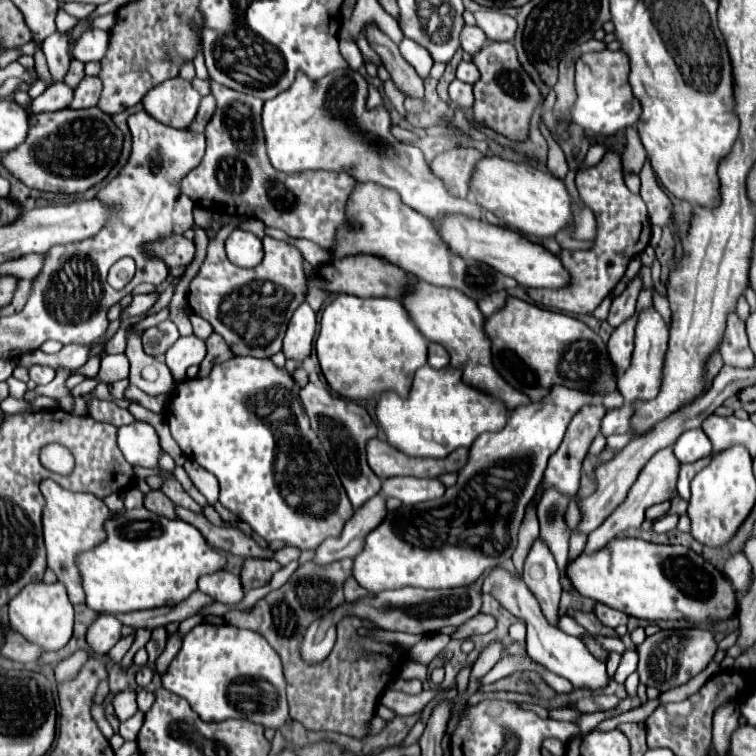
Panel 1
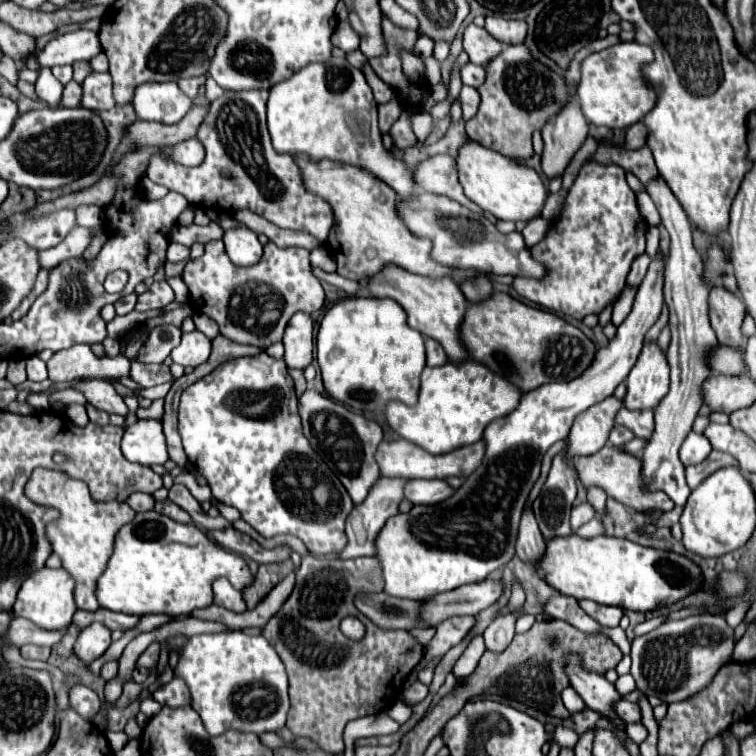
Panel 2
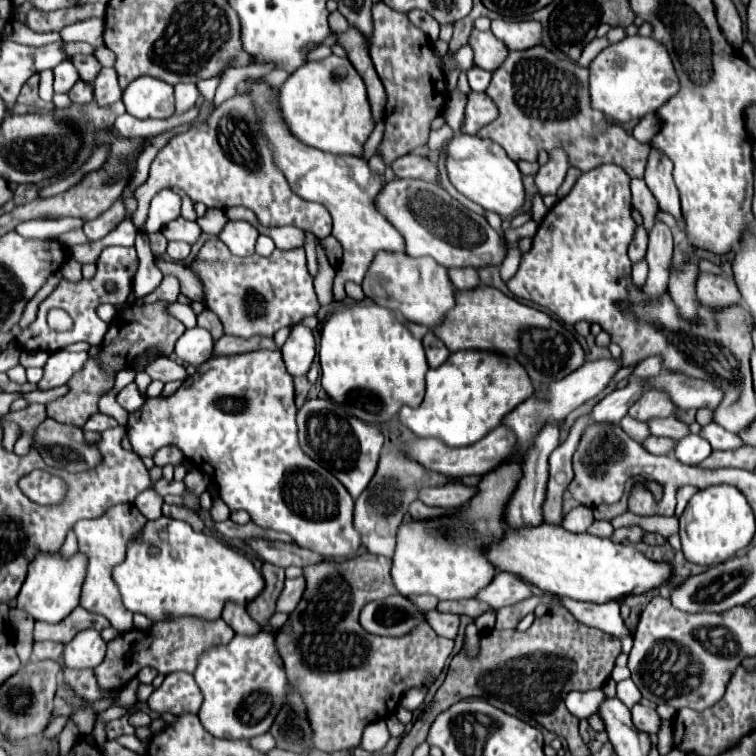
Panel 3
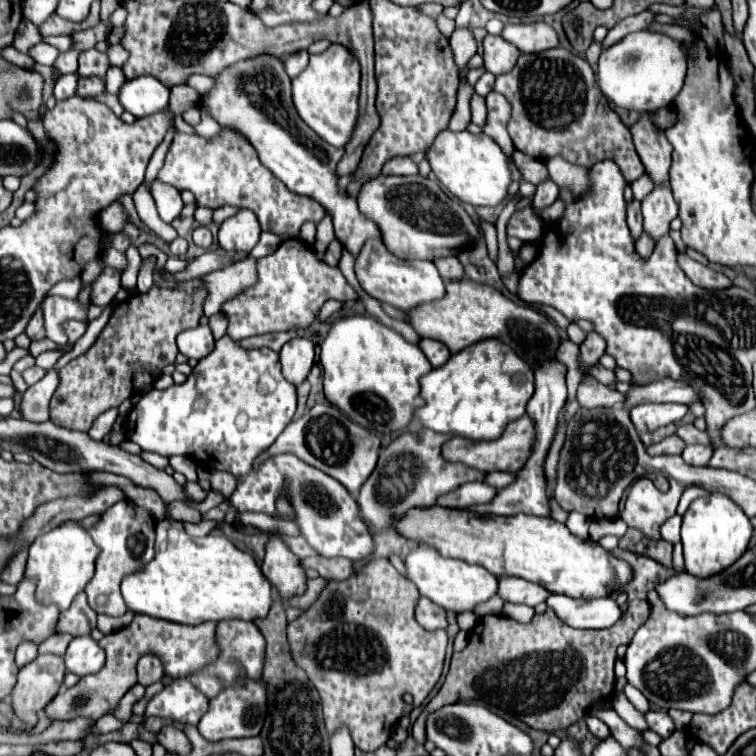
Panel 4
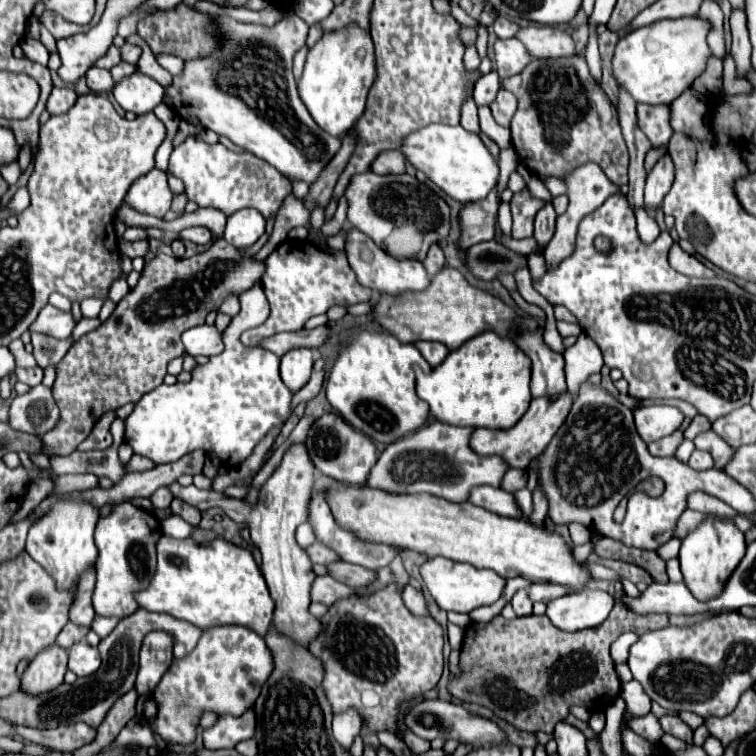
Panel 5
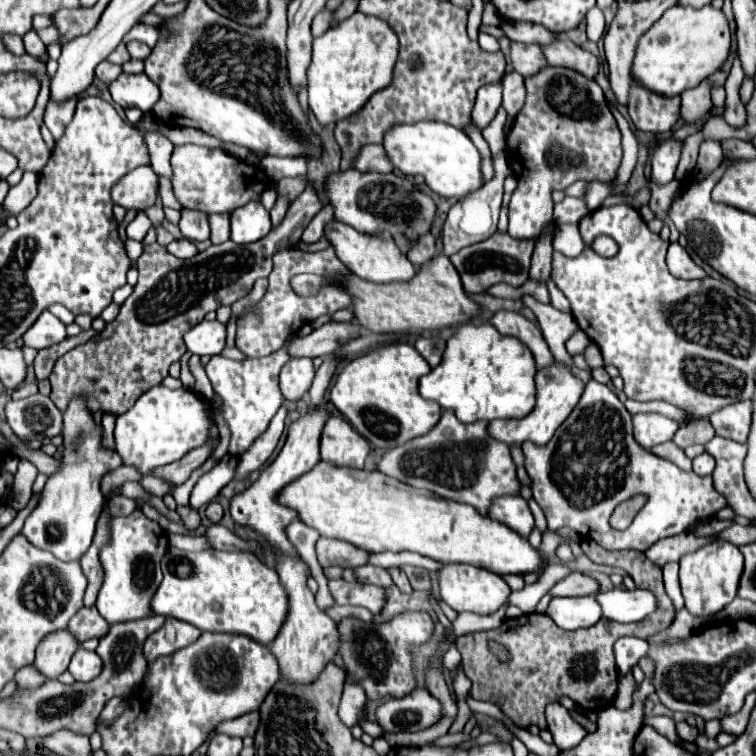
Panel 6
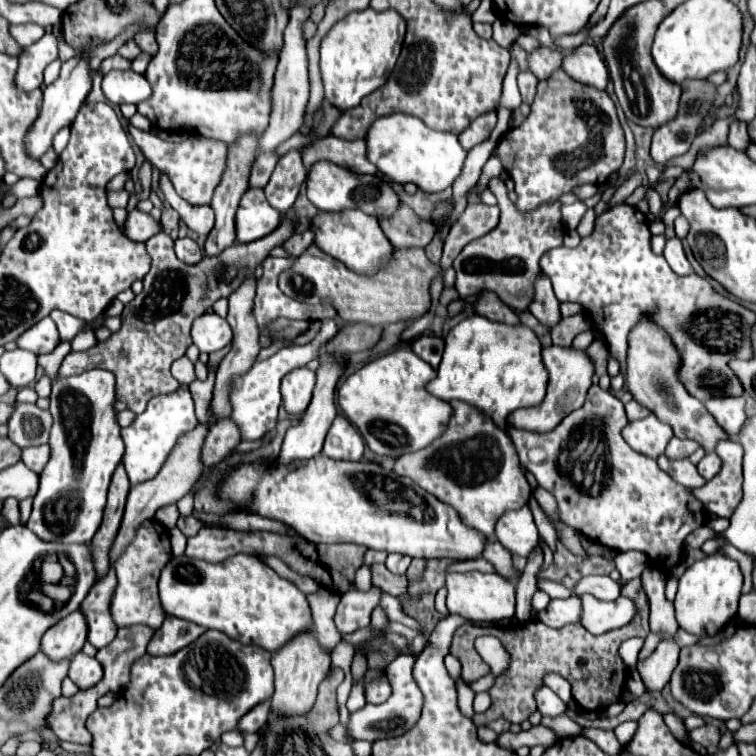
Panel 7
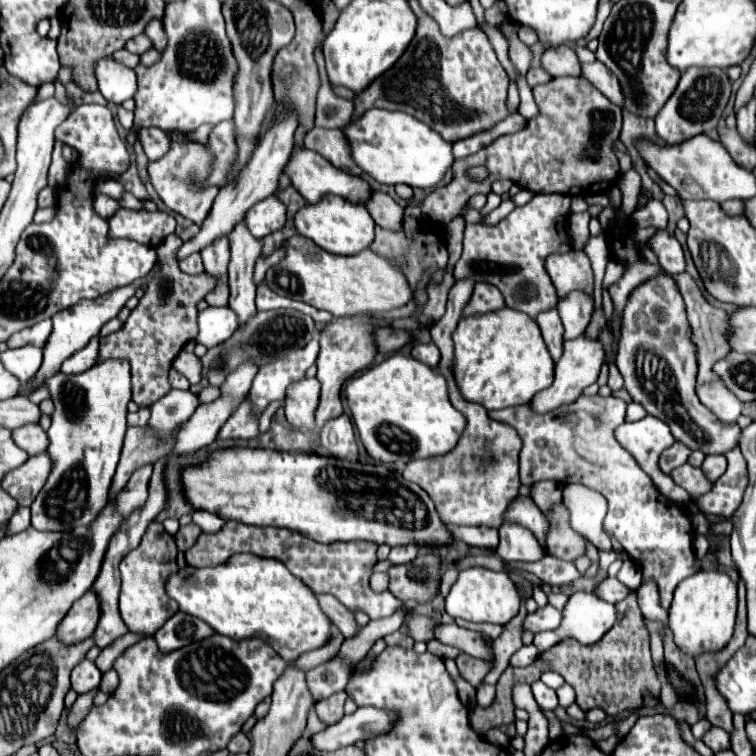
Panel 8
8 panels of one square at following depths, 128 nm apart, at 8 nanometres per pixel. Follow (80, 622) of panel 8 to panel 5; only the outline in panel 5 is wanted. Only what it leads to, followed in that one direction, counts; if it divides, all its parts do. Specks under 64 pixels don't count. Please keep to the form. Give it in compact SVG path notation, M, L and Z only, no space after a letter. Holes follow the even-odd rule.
M48 646L44 648L26 668L22 674L20 690L32 696L40 696L44 692L54 690L64 682L66 674L66 662L68 652L60 646Z

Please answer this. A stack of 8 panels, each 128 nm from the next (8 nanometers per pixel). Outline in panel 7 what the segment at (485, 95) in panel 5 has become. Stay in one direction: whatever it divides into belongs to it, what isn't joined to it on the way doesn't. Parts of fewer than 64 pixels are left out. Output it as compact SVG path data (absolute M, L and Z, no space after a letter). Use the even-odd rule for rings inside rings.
M496 110L484 112L484 114L480 114L478 118L474 118L470 122L470 126L458 136L458 140L460 140L460 144L466 150L470 150L474 144L486 140L490 136L490 132L492 132L494 126L496 126Z

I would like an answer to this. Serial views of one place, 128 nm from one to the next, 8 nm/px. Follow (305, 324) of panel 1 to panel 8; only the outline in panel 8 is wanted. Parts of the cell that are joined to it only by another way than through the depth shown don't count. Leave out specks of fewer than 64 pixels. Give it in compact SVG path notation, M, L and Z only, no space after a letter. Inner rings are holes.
M302 378L300 382L288 386L284 398L284 410L288 422L294 428L312 430L318 396L320 396L320 382L316 378Z

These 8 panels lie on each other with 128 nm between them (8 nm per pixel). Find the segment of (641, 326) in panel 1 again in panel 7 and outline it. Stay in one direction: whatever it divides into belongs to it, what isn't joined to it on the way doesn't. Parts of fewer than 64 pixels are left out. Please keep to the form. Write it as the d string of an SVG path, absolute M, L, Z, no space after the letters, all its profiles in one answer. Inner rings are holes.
M650 414L642 420L630 422L622 430L622 436L632 448L636 448L636 452L646 454L650 458L658 458L666 450L666 444L674 436L674 432L666 422Z

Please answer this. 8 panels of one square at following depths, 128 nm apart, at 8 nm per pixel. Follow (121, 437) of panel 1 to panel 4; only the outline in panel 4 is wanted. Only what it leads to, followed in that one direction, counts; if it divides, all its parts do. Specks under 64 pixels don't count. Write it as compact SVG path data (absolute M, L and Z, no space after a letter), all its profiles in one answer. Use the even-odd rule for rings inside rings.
M228 336L216 340L216 348L200 360L192 374L186 378L184 384L174 384L168 390L152 388L148 394L140 398L140 402L132 408L123 424L123 432L127 432L127 439L136 442L144 452L156 452L162 456L190 456L198 466L206 470L224 470L230 472L236 480L236 492L230 498L230 510L226 512L226 522L234 522L236 514L254 510L276 514L276 500L284 498L294 510L294 524L300 530L300 536L322 556L342 556L348 560L362 560L372 552L372 536L366 524L360 518L360 510L356 500L336 482L332 476L308 466L292 453L283 453L271 457L271 463L263 463L254 468L254 462L268 450L274 440L284 432L284 428L292 422L296 412L296 388L282 376L280 372L280 358L278 352L268 348L258 350L244 350Z

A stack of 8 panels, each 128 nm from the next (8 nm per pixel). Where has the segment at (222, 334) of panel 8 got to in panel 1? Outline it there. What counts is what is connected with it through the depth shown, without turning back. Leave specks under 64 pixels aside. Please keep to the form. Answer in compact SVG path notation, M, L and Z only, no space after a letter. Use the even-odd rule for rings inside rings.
M196 336L178 338L168 350L166 350L166 366L170 368L176 382L186 380L186 370L192 364L200 364L206 356L204 340Z

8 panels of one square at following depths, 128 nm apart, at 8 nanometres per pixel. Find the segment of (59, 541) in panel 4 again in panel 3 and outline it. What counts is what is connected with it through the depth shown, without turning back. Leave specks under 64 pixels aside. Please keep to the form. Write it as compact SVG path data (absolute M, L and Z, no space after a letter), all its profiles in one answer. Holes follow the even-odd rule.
M40 552L28 566L28 576L16 598L16 608L28 612L34 620L56 624L78 606L84 576L86 576L86 560L80 552L76 552L70 560L62 560L58 554Z

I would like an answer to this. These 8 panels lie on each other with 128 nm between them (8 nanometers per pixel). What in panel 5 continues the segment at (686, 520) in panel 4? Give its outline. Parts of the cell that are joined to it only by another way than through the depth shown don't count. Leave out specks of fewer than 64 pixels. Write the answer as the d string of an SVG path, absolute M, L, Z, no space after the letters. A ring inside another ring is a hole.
M716 514L706 516L704 522L700 522L694 530L690 530L686 538L682 538L680 566L682 566L686 586L700 600L720 594L726 578L732 574L732 570L744 558L744 552L746 552L744 532L738 530L738 526L734 524L734 520L730 516L728 518L716 516Z

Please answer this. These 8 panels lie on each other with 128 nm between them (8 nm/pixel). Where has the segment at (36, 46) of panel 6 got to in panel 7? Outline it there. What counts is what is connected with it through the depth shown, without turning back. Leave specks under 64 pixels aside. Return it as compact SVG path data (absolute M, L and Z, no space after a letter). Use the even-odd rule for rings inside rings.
M20 24L20 26L10 26L10 34L18 40L20 46L32 46L44 36L44 28L38 24Z

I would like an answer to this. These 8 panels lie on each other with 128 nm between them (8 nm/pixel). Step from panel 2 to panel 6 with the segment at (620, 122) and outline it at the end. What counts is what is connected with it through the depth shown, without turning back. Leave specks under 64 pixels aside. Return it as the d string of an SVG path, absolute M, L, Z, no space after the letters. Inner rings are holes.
M674 6L666 10L638 40L636 56L632 62L632 78L638 86L644 86L652 94L660 94L666 98L680 96L684 90L696 88L704 78L714 74L728 58L728 52L730 52L730 28L722 10L714 10L712 6L704 6L700 10L694 10L690 6L688 8Z

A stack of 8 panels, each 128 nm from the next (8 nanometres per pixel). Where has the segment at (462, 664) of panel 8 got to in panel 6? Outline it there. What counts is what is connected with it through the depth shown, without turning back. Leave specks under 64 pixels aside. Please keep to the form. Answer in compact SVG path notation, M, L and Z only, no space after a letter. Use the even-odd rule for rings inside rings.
M582 540L580 546L592 562L620 566L628 574L634 574L636 582L644 582L644 588L654 590L654 594L658 596L658 610L636 624L608 622L606 618L602 618L600 622L596 622L596 626L574 632L560 630L552 622L552 618L534 612L524 614L518 620L504 620L498 630L460 636L456 644L462 654L462 662L472 664L470 696L496 704L518 728L528 728L530 724L536 724L540 730L546 730L544 710L548 704L560 702L562 696L568 696L584 710L596 708L596 712L600 712L612 706L618 690L618 668L612 654L614 642L620 636L638 636L648 640L650 636L666 630L674 620L674 604L664 592L662 568L650 562L644 552L608 552L592 540ZM490 640L496 640L506 648L506 652L510 654L508 662L502 662L494 652L490 652Z

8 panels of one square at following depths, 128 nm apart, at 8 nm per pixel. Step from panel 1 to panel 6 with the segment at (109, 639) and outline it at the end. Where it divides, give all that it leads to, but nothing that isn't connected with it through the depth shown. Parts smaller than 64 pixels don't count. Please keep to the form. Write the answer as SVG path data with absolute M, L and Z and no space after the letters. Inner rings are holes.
M78 648L76 654L72 656L72 662L70 662L68 670L78 682L88 682L88 680L92 680L92 678L96 678L100 674L102 660L100 660L100 656L96 652Z

